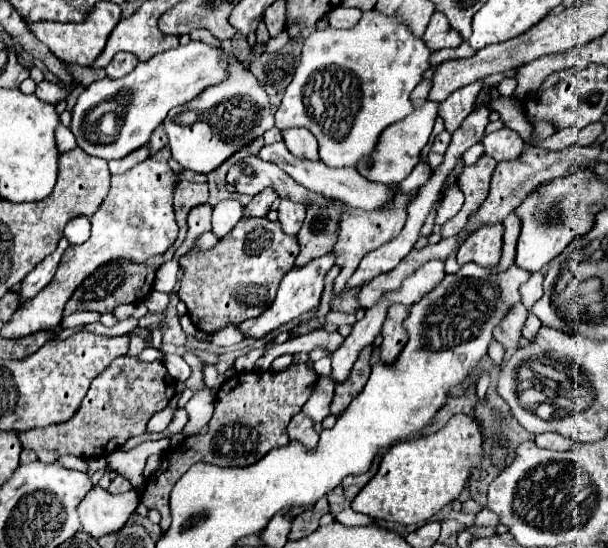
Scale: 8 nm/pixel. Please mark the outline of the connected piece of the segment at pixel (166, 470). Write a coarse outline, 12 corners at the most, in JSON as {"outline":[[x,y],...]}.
{"outline":[[318,375],[226,379],[208,433],[162,457],[142,501],[170,525],[168,497],[190,465],[252,465],[290,441],[286,425]]}

